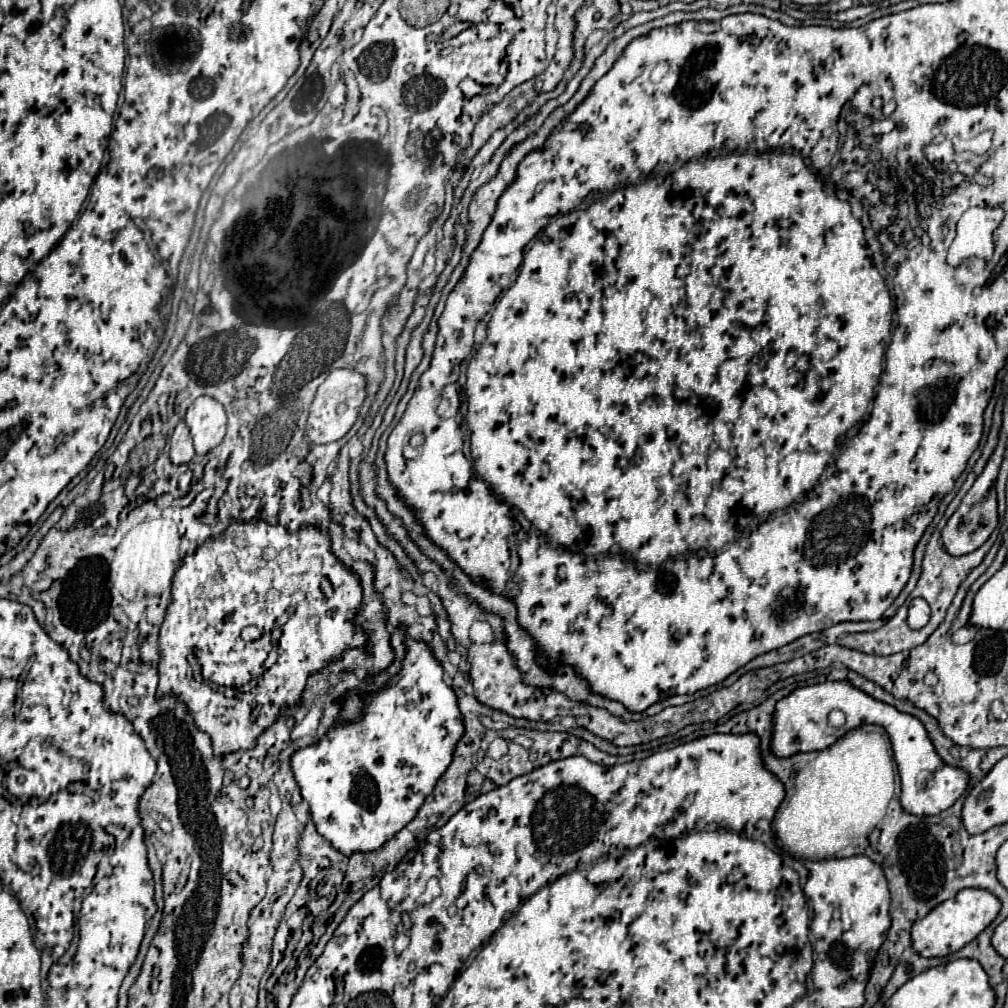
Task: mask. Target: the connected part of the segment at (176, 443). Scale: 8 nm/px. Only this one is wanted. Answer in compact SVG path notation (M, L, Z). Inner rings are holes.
M180 420L178 426L174 428L174 434L170 438L170 460L174 464L186 464L194 458L194 444L192 444L192 436L190 436L190 430L186 428L186 422Z

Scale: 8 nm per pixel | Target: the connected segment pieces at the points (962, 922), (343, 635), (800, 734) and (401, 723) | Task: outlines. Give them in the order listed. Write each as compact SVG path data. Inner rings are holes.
M964 888L954 898L932 908L912 926L912 948L920 956L948 956L972 942L1000 912L1000 900L982 888Z
M232 522L224 532L224 540L206 540L192 556L184 558L174 576L172 602L160 628L162 658L158 696L174 692L186 702L188 710L194 714L196 726L212 736L214 754L252 748L256 736L276 720L280 708L300 700L308 674L322 670L326 662L336 660L346 648L366 644L362 630L348 622L360 602L362 590L358 580L334 554L330 554L330 540L324 532L306 526L300 532L290 534L282 526L270 526L266 522ZM276 624L280 624L282 630L282 636L278 638L278 660L272 668L264 670L264 660L272 648L270 634ZM248 626L262 630L262 636L246 642L242 630ZM248 682L254 682L256 686L254 690L244 692L242 688Z
M822 682L812 684L804 688L796 688L786 698L778 700L774 712L772 712L772 740L770 750L778 758L788 758L798 752L812 752L822 750L834 744L840 736L844 736L848 730L858 728L860 724L878 724L882 726L892 742L894 748L894 760L898 764L900 780L902 780L902 794L900 804L906 812L916 816L932 816L940 814L942 810L950 808L958 796L966 790L966 772L960 768L952 768L944 764L944 760L936 754L924 724L910 716L898 712L894 706L888 706L884 702L878 702L864 694L862 690L854 688L850 682ZM832 710L842 710L846 714L846 724L840 728L832 728L828 724L828 714Z
M406 636L404 644L406 656L402 660L400 680L388 682L378 692L362 694L364 708L360 720L330 726L316 744L296 750L290 758L294 780L310 806L316 830L346 856L356 850L368 852L380 848L416 816L424 798L434 790L434 784L450 766L454 746L464 734L456 694L452 686L444 682L444 670L434 658L430 644L410 636Z

